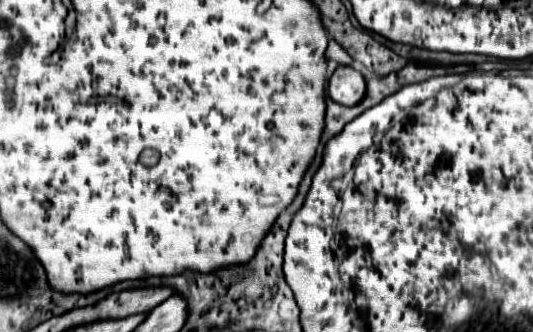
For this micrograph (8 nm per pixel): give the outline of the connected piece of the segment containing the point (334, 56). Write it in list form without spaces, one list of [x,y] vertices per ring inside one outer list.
[[[330,39],[330,43],[328,43],[326,59],[336,61],[338,65],[352,65],[354,63],[354,61],[350,61],[350,55],[342,49],[342,45],[338,45],[338,41],[334,41],[334,39]]]

